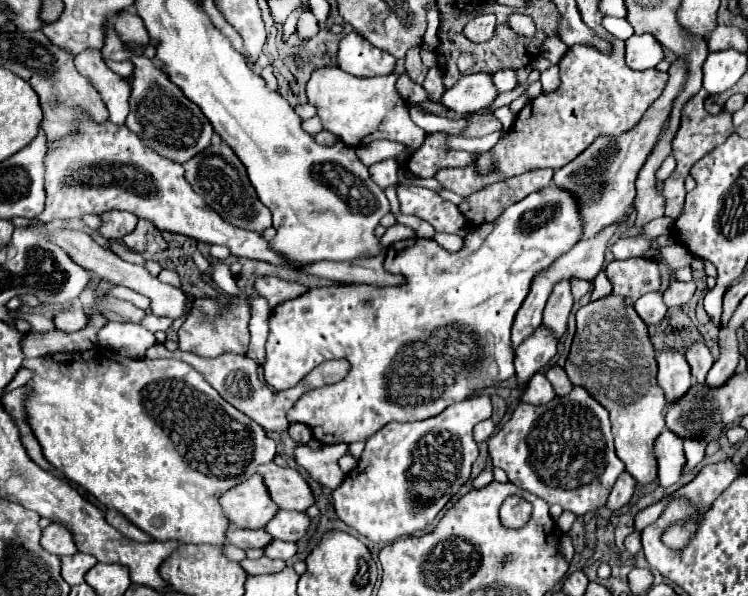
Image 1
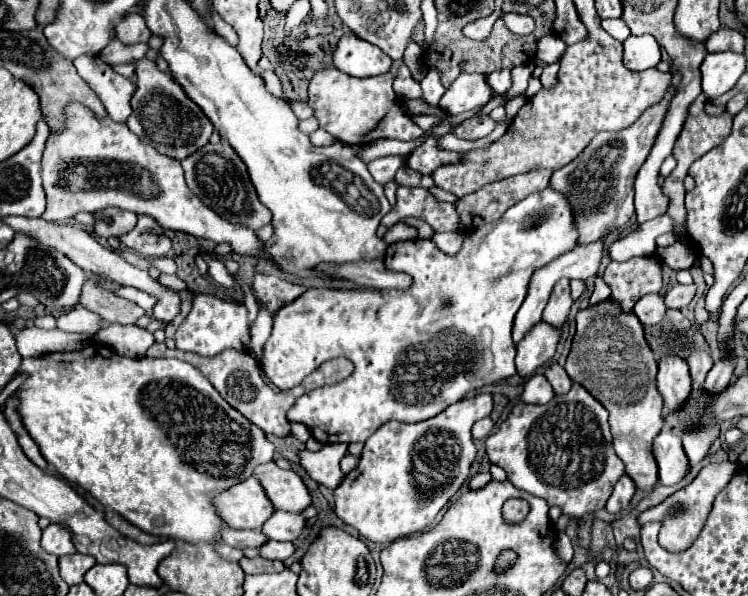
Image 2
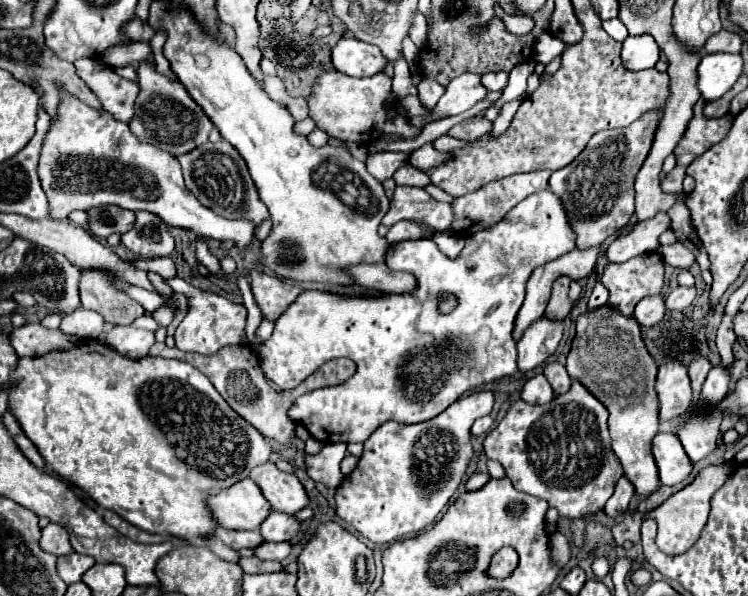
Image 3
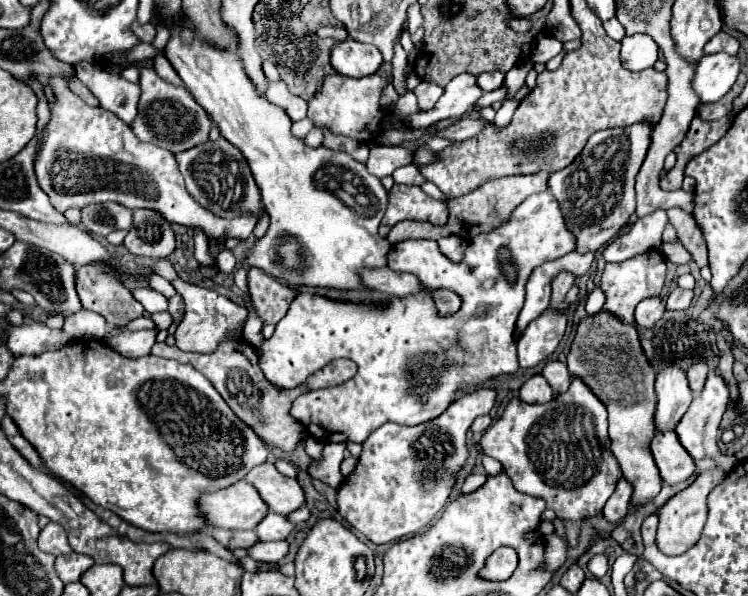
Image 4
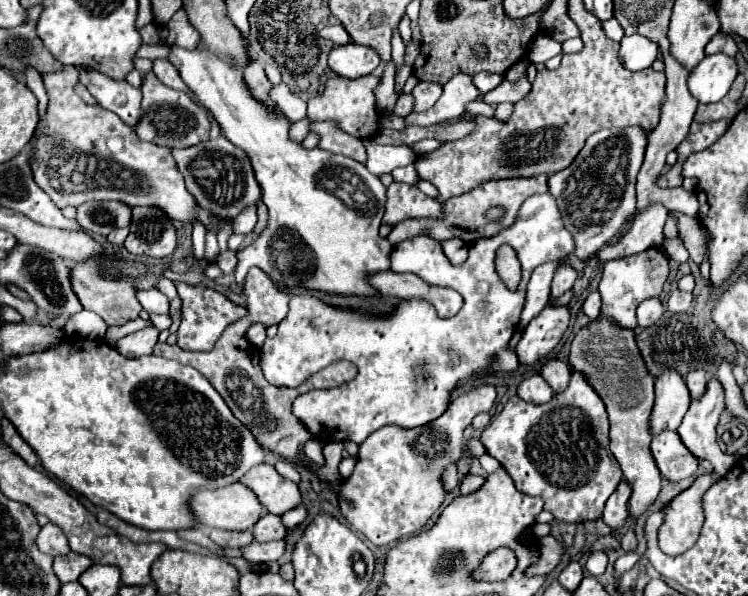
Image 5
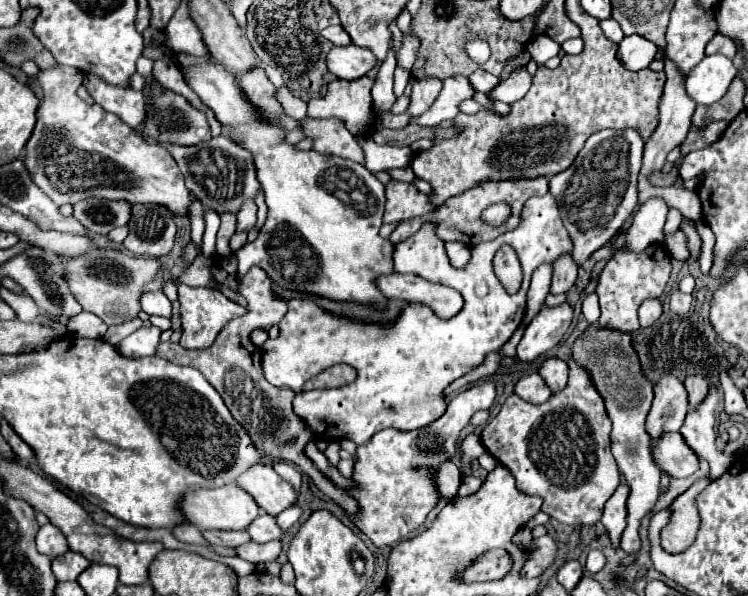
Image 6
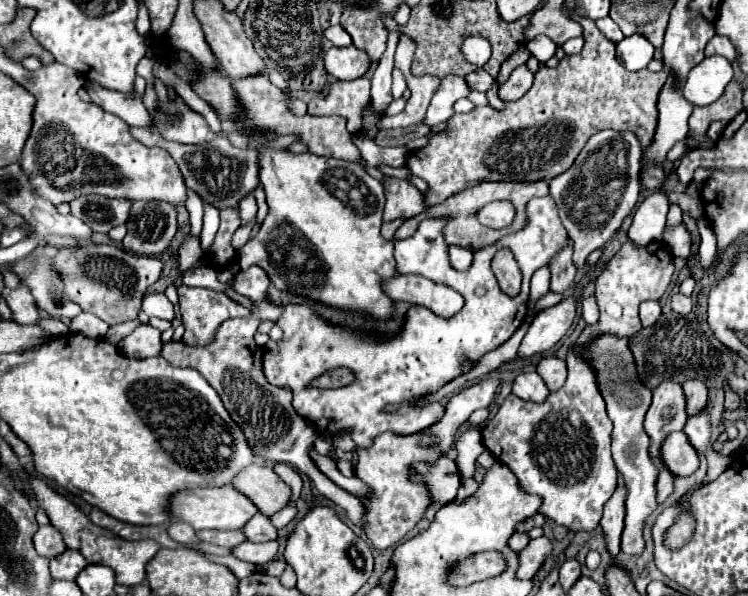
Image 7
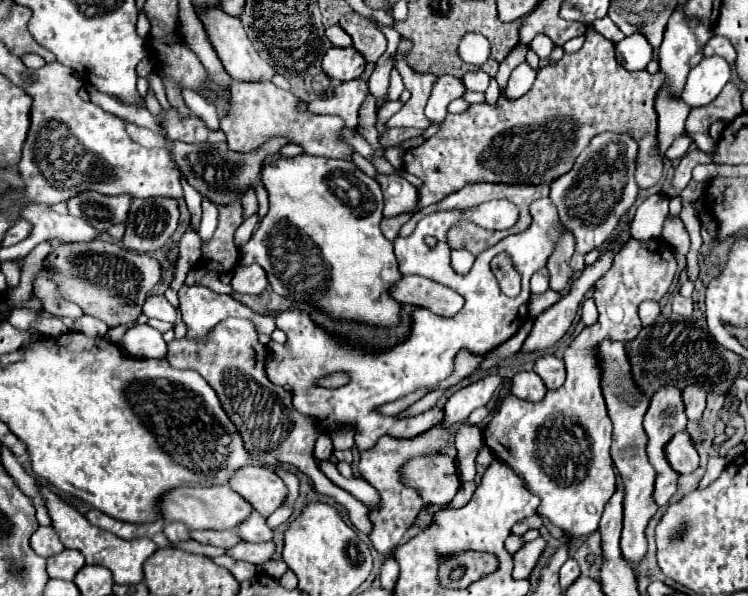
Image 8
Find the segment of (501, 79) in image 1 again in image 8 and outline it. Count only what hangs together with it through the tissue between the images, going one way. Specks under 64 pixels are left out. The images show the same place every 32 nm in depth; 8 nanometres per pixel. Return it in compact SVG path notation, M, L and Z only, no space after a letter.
M476 70L476 72L468 72L464 78L464 86L468 90L476 90L476 92L486 92L488 84L490 84L490 76L482 70Z

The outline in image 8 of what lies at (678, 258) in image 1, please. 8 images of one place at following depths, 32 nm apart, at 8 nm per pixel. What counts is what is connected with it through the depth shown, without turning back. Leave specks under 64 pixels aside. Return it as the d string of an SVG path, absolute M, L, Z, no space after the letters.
M666 220L662 238L671 249L673 248L676 255L687 255L690 239L682 220Z

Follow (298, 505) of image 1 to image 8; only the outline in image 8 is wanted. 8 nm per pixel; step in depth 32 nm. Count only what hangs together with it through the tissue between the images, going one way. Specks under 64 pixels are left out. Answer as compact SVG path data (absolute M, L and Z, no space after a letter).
M244 466L228 484L232 490L240 492L240 496L244 496L262 516L270 516L288 496L286 484L268 466Z

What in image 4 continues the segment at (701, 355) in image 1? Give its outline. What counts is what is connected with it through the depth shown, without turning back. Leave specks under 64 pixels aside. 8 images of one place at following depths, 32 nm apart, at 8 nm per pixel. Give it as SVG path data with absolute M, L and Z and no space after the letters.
M698 362L694 366L688 368L688 380L690 380L690 388L692 392L700 392L704 388L706 376L708 376L708 364L706 362Z

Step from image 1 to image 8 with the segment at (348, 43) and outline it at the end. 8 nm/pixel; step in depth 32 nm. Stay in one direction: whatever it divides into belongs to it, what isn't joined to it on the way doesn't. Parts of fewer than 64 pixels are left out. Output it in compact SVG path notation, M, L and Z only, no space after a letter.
M348 46L348 48L330 48L326 54L324 54L324 62L322 62L322 68L324 72L334 78L334 80L352 80L352 78L358 78L364 68L366 68L366 60L364 56Z

